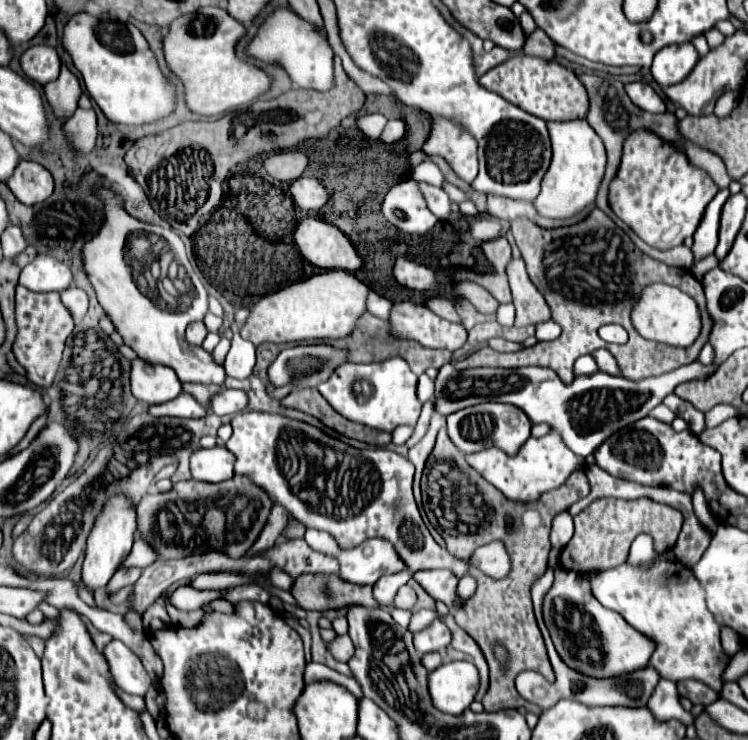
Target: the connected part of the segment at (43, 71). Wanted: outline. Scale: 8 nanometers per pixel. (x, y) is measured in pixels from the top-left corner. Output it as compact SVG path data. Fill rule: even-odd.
M31 46L21 56L23 72L39 84L47 84L55 80L59 76L59 66L61 60L57 56L57 50L51 46Z

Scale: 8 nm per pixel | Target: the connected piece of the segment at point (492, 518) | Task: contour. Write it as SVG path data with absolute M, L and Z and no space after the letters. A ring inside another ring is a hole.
M447 428L439 430L435 448L427 458L423 478L425 478L423 480L425 484L421 486L421 492L423 492L425 514L431 522L431 526L443 536L449 554L453 554L455 558L469 558L475 548L489 544L493 540L501 540L509 552L509 558L511 558L511 574L503 580L491 580L489 576L485 576L473 568L471 576L477 580L477 592L469 598L469 602L465 602L455 612L455 622L479 644L479 648L489 664L489 688L487 688L487 694L483 696L483 708L485 708L485 712L497 712L497 710L523 706L523 708L527 708L527 712L541 714L541 708L537 708L535 704L529 704L515 690L515 676L523 670L541 672L549 682L555 680L555 674L551 670L547 650L543 644L543 636L541 636L541 630L539 630L535 614L533 614L531 586L547 570L547 556L551 550L549 530L551 530L553 518L557 514L569 510L571 504L575 504L577 500L581 500L589 494L589 490L591 490L589 480L583 472L577 472L563 484L563 488L557 488L557 490L543 494L535 502L535 510L539 510L541 516L545 516L543 524L539 528L535 528L535 532L529 532L521 524L521 514L527 508L531 508L531 504L507 500L477 470L473 470L467 464L465 454L447 436ZM495 640L503 642L511 654L511 668L505 670L505 674L503 674L503 670L497 670L497 660L493 658L493 652L491 652L491 644Z

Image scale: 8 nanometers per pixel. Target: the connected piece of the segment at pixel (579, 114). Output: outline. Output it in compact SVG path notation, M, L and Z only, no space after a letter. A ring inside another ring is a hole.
M515 54L507 62L491 68L487 74L479 78L479 82L491 90L509 100L511 104L523 108L525 112L531 112L533 116L539 116L547 122L557 120L585 120L589 110L589 94L577 74L555 60L541 60L531 58L527 54Z

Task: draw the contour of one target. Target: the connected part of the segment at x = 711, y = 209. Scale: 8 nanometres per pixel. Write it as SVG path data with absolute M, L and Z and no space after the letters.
M723 188L723 190L719 190L719 192L715 194L715 198L707 204L705 214L703 214L703 218L701 218L701 222L699 222L699 228L697 228L697 232L693 234L693 246L691 246L693 262L699 262L699 260L703 260L705 256L709 256L709 254L715 252L721 208L723 208L723 204L727 202L729 196L731 196L729 188Z

